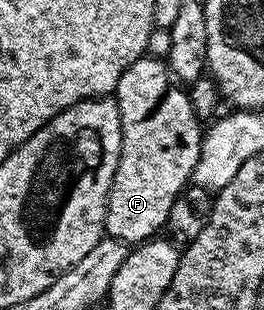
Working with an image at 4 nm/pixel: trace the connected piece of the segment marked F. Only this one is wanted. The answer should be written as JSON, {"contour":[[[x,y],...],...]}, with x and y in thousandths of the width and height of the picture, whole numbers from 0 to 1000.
{"contour":[[[538,181],[451,245],[436,294],[458,377],[458,500],[398,674],[398,755],[477,787],[561,781],[629,726],[648,658],[689,635],[686,613],[720,597],[731,545],[754,516],[769,406],[723,348],[712,300],[663,261],[636,210],[606,187]]]}

